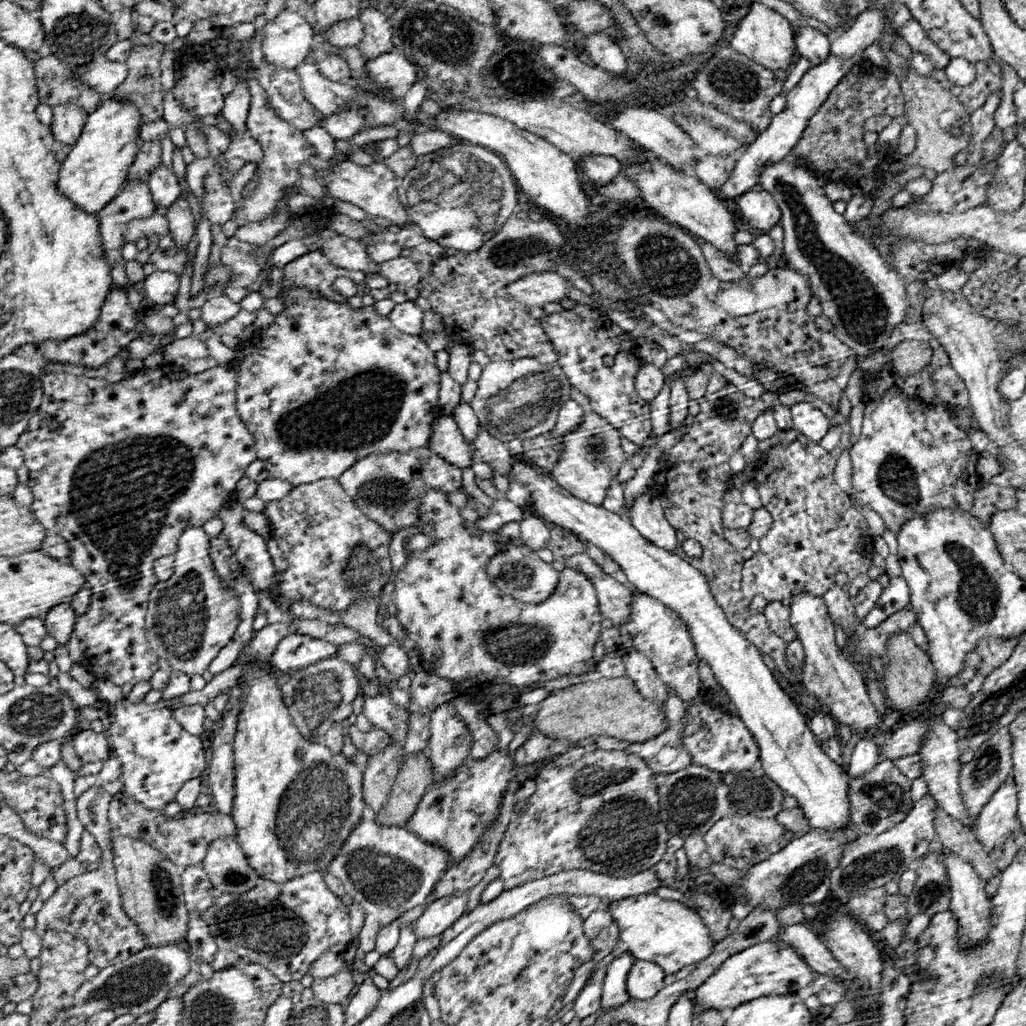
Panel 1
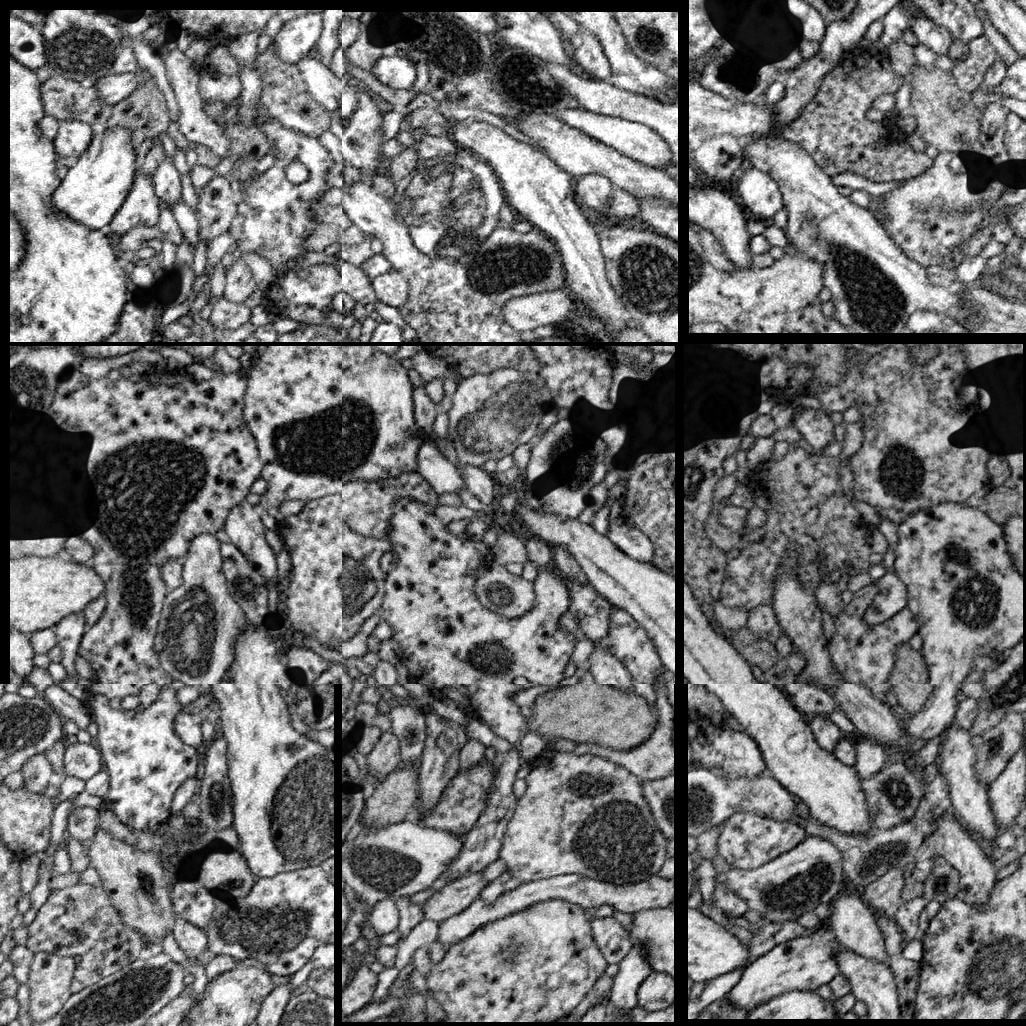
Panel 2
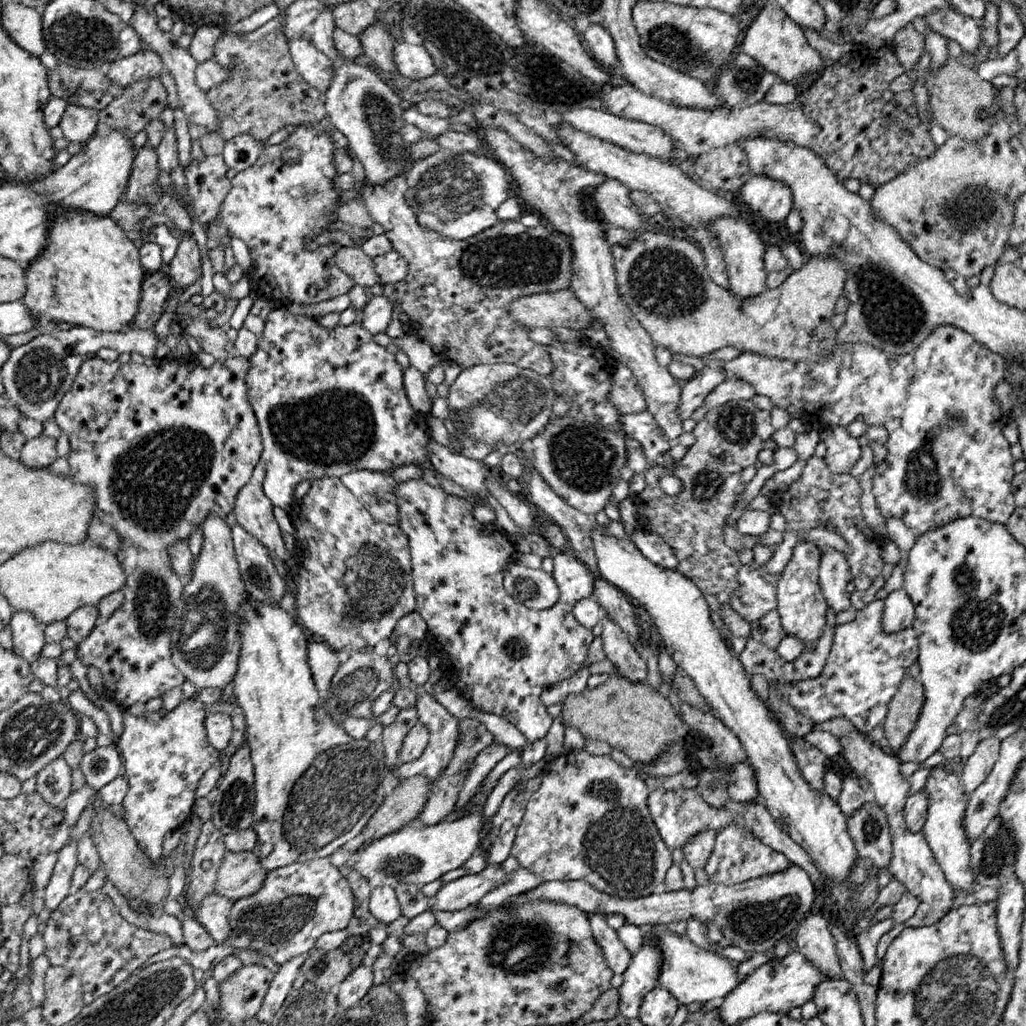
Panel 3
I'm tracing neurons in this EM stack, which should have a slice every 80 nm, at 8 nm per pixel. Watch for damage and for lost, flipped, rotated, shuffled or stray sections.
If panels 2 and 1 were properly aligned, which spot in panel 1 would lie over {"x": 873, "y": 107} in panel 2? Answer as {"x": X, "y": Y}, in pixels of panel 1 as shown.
{"x": 872, "y": 125}

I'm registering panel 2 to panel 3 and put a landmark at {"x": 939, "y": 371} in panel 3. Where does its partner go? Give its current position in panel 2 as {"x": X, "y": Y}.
{"x": 910, "y": 364}

